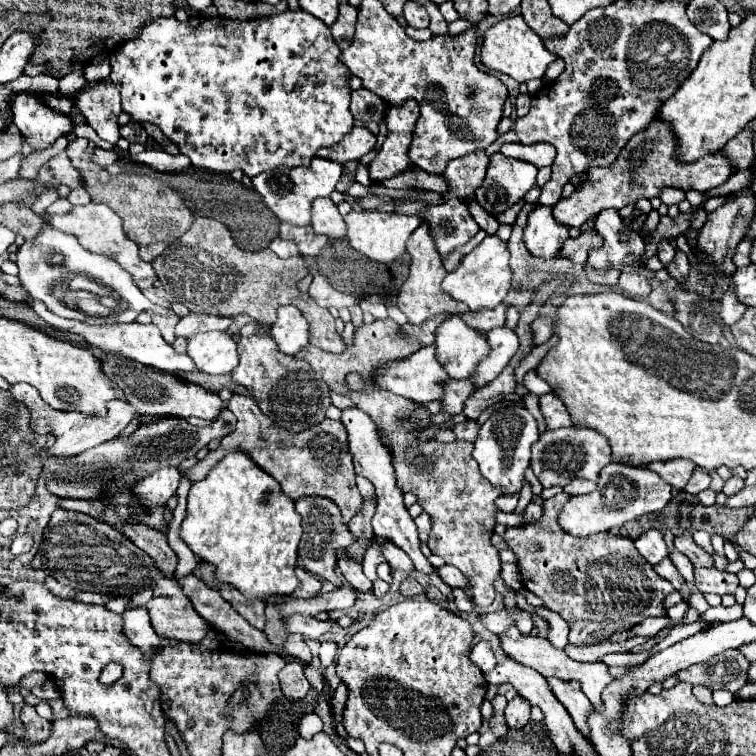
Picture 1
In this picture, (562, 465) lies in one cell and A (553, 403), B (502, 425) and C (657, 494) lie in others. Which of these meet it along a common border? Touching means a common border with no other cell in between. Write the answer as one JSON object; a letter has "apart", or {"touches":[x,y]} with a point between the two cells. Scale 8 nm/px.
{"A":{"touches":[559,427]},"B":{"touches":[530,450]},"C":{"touches":[601,470]}}

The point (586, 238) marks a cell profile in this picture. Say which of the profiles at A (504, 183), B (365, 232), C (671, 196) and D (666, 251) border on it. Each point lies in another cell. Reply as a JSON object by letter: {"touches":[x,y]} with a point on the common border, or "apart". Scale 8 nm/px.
{"A":"apart","B":"apart","C":"apart","D":"apart"}

